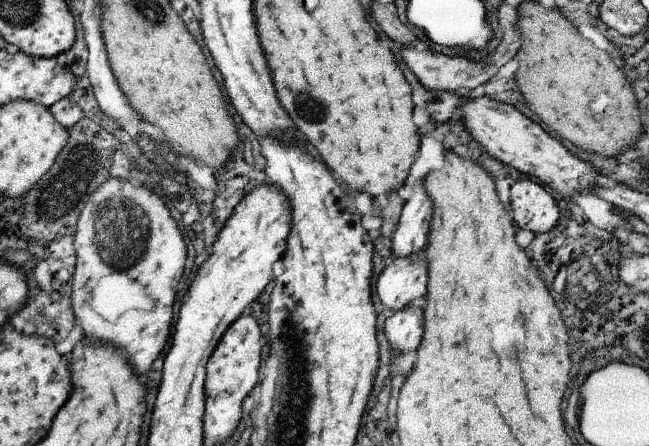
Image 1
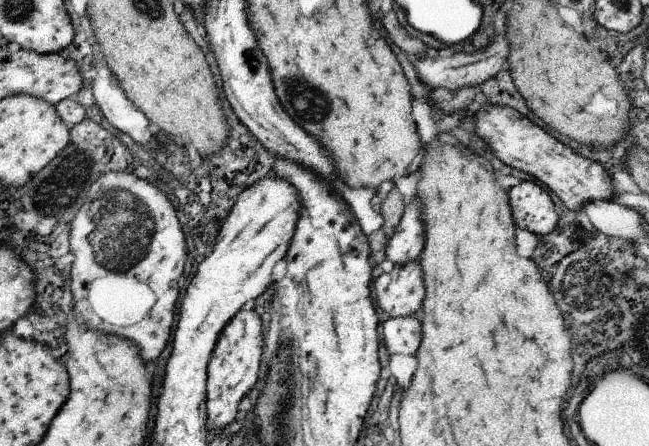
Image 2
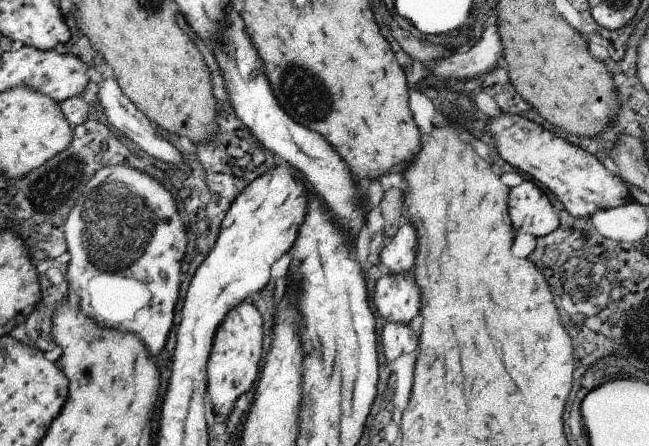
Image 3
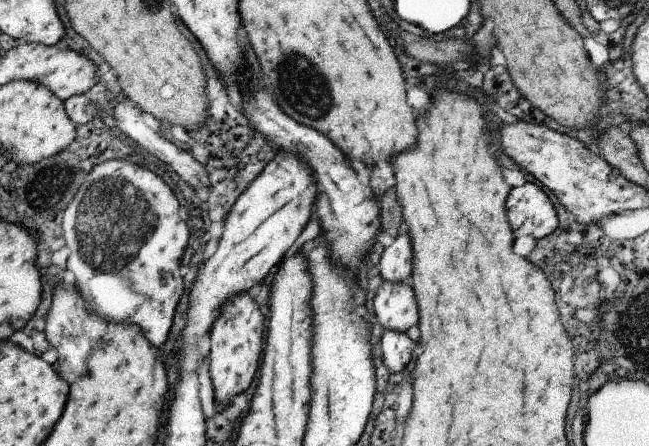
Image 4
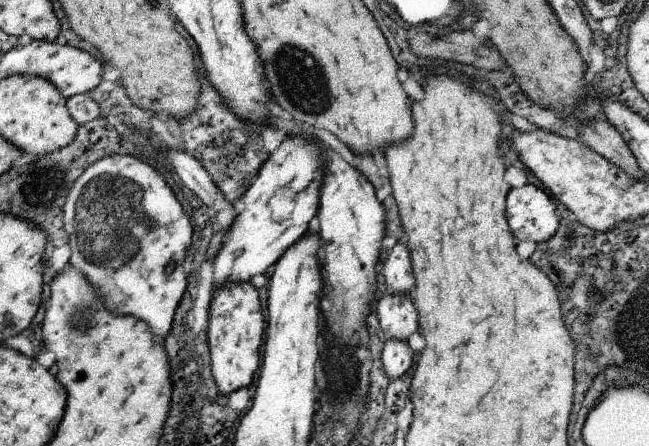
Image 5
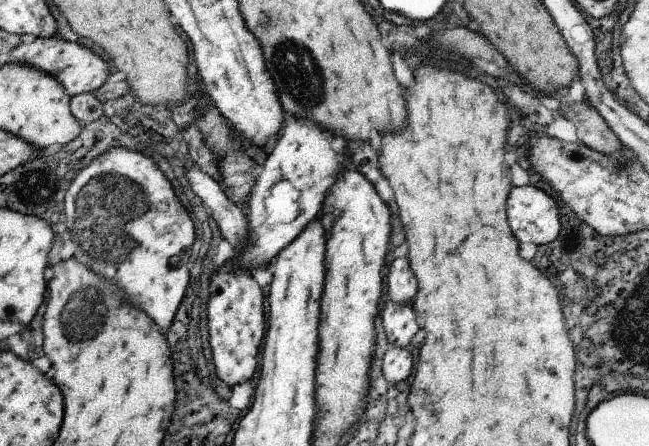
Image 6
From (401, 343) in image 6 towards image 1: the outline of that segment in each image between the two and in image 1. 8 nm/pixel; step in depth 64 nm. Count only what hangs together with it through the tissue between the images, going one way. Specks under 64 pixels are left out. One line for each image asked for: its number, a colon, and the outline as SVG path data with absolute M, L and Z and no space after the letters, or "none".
1: M411 254L407 258L395 258L393 264L377 276L375 294L391 312L403 312L407 304L425 294L425 286L425 260Z
2: M417 262L399 266L395 264L389 274L381 274L375 282L375 296L379 312L385 318L411 316L423 300L423 282Z
3: M381 274L373 290L373 306L383 324L409 324L419 312L419 292L411 274Z
4: M383 282L373 298L375 308L375 324L383 332L405 332L417 322L415 298L409 286L387 284Z
5: M385 292L375 304L375 316L387 340L407 340L407 336L417 330L415 308L407 296L389 296L389 292Z

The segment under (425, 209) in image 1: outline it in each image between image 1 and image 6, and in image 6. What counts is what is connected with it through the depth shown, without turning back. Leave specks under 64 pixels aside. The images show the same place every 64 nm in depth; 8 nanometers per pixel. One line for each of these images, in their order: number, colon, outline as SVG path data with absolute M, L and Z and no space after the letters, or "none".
2: M415 198L405 206L401 222L395 228L395 234L389 238L385 248L385 260L395 264L407 264L417 258L423 248L423 228L419 222L419 206Z
3: M411 224L401 226L397 234L391 238L391 242L381 250L379 260L387 268L387 276L399 276L399 272L409 272L413 268L413 256L415 256L415 230Z
4: M397 236L395 242L383 250L379 260L379 272L383 282L401 284L411 274L411 244L407 236Z
5: M393 246L387 252L387 258L381 266L381 274L383 274L383 282L387 286L389 296L397 296L397 294L405 294L413 288L413 274L411 274L411 262L409 262L409 254L405 248L401 246Z
6: M395 260L389 264L387 276L385 276L385 286L387 286L389 302L411 304L411 298L415 296L417 286L415 286L415 278L405 260Z

